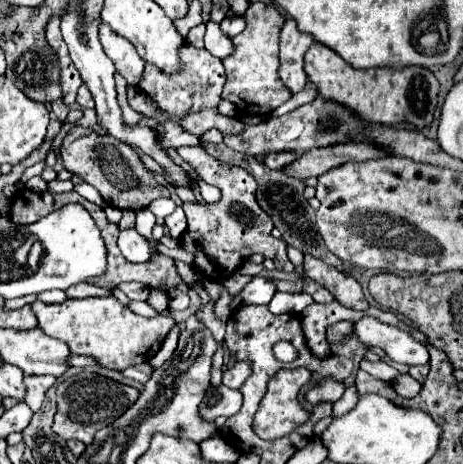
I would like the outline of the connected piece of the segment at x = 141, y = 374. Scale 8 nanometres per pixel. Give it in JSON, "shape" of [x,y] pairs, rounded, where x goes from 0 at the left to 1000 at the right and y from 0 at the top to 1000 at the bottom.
{"shape":[[[313,780],[313,784],[296,784],[296,789],[274,793],[266,806],[270,806],[274,815],[287,815],[287,819],[313,828],[313,823],[326,815],[326,789],[322,789],[317,780]]]}

